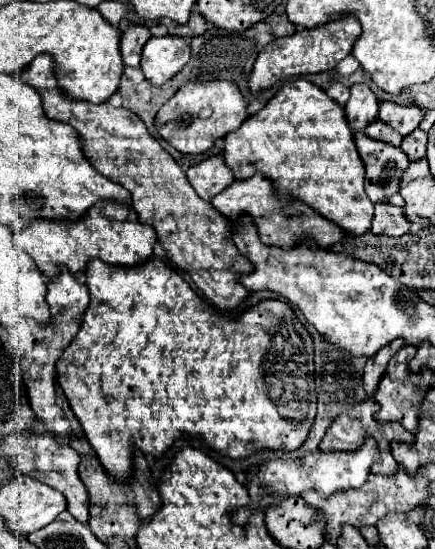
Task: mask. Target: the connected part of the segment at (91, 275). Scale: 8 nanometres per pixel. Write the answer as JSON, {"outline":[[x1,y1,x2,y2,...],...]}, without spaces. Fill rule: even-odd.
{"outline":[[101,259,89,261,87,269,87,287,91,293,89,309,83,315,81,329,71,341,71,345,65,349,63,359,57,365,57,379,59,385,69,399,69,405,75,413,75,417,81,421,81,427,85,431,85,437,89,439,93,451,97,453,97,459,101,461,103,469,115,479,115,481,129,481,133,473,133,451,139,449,141,453,151,453,153,457,161,457,165,451,171,449,173,441,179,439,183,433,197,435,205,441,209,449,215,449,217,453,231,457,231,459,245,459,251,453,271,449,271,451,295,451,303,445,309,431,303,431,303,423,313,423,315,419,315,381,313,381,313,339,309,331,299,323,295,311,283,303,283,301,263,301,255,307,241,313,237,319,233,317,221,317,221,313,215,313,215,309,201,299,183,277,167,267,159,259,149,259,149,263,139,267,113,267,103,263]]}

